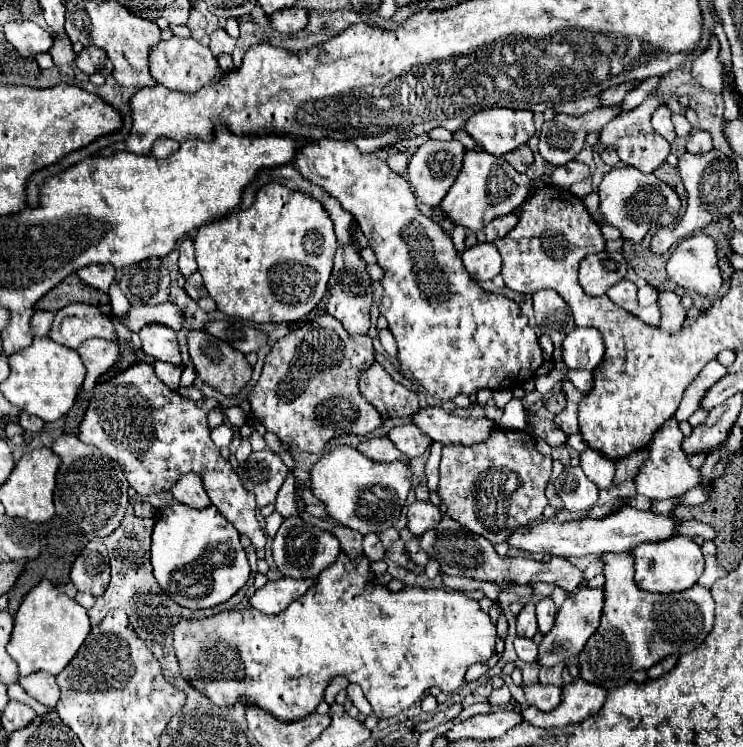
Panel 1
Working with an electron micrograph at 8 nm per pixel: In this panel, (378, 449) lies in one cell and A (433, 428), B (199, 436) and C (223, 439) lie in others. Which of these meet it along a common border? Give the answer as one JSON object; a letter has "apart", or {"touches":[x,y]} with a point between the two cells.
{"A":"apart","B":"apart","C":"apart"}

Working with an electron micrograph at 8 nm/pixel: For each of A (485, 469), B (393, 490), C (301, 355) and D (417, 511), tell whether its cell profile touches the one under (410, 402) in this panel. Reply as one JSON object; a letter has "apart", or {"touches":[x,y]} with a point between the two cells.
{"A":"apart","B":"apart","C":{"touches":[364,397]},"D":"apart"}

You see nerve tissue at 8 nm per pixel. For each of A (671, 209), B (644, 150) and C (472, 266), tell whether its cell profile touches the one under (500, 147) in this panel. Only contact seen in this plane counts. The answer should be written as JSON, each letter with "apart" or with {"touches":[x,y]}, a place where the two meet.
{"A":"apart","B":"apart","C":"apart"}

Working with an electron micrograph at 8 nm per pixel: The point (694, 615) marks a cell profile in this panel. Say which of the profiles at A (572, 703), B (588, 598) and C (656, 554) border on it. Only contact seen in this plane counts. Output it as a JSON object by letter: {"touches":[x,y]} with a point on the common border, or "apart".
{"A":{"touches":[592,683]},"B":{"touches":[599,622]},"C":{"touches":[650,591]}}

